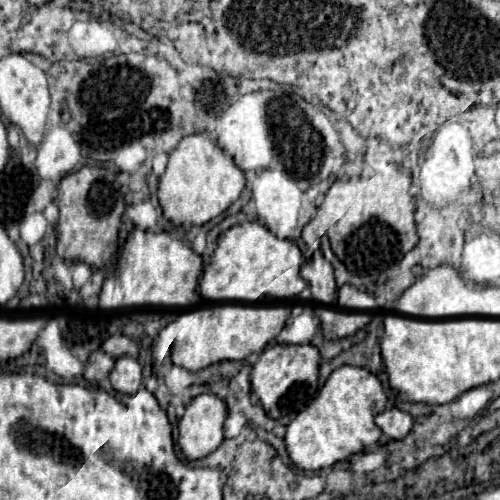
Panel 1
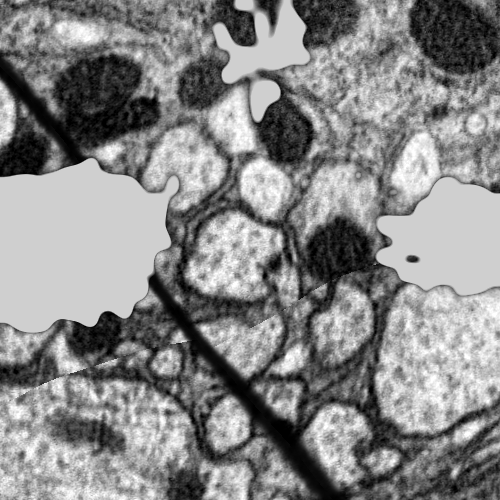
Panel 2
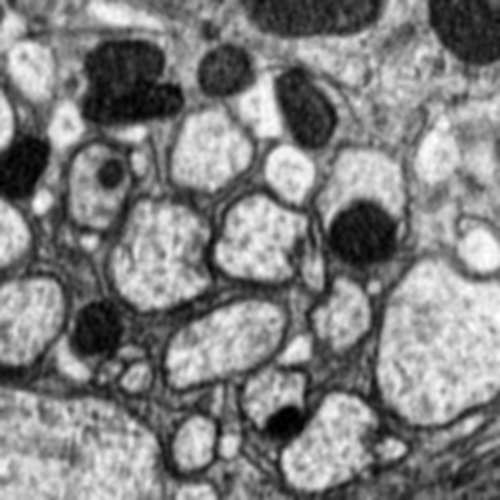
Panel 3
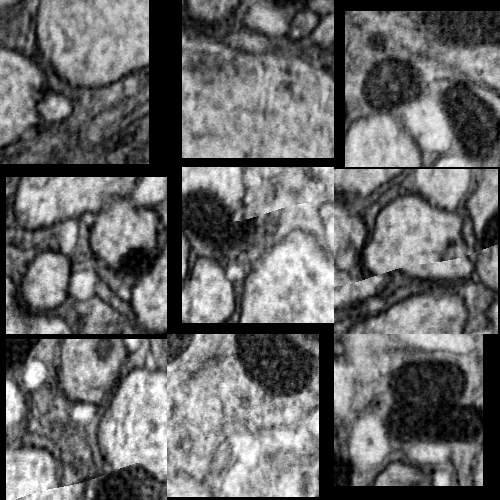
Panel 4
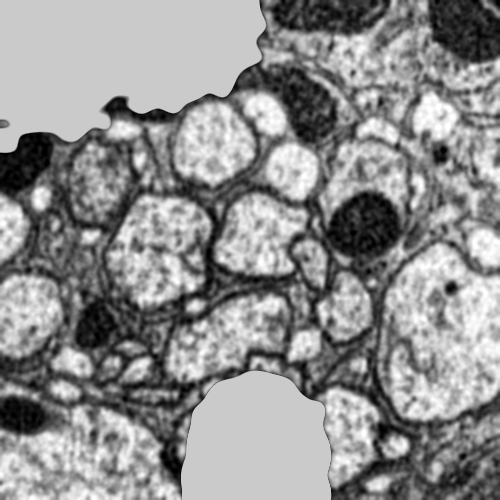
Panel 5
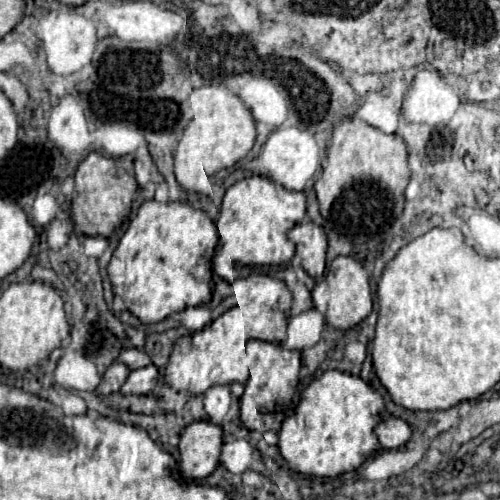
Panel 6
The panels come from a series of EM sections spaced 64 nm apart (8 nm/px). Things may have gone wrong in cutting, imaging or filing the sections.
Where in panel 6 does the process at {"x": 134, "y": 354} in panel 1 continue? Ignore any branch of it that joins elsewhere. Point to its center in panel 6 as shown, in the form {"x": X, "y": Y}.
{"x": 135, "y": 359}

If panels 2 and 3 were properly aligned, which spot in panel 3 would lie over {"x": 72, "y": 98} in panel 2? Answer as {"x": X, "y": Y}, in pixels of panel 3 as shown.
{"x": 101, "y": 80}

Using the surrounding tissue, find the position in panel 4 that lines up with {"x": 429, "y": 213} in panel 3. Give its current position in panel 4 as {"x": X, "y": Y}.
{"x": 265, "y": 205}

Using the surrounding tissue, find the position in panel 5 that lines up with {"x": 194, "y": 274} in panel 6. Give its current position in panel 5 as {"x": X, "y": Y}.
{"x": 191, "y": 262}

